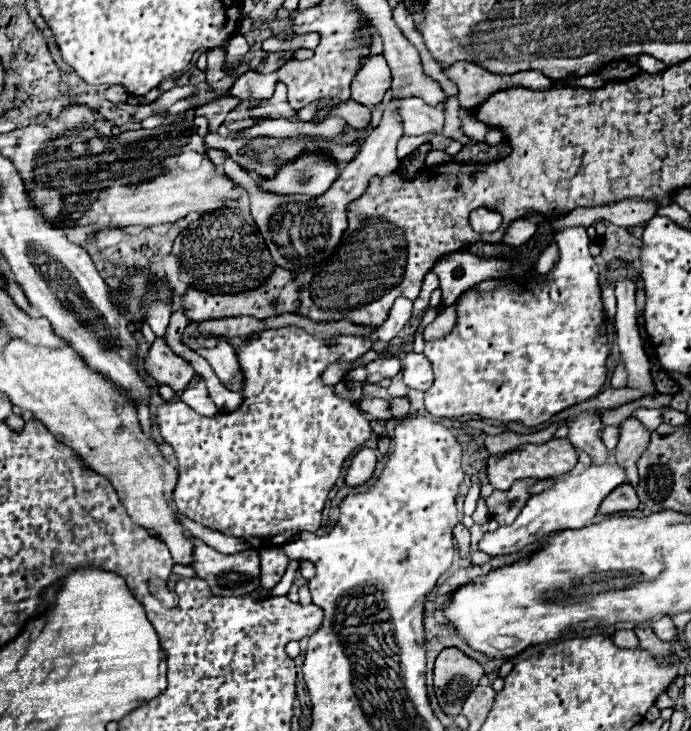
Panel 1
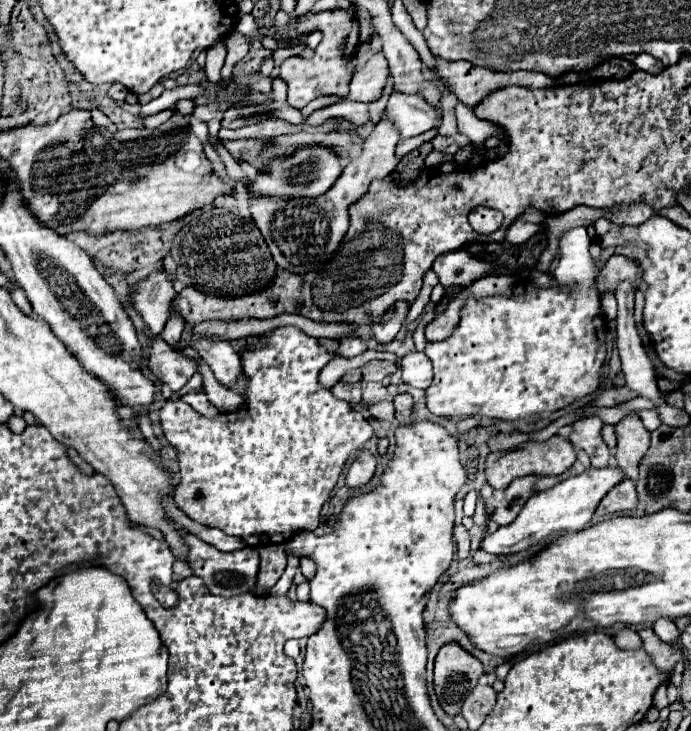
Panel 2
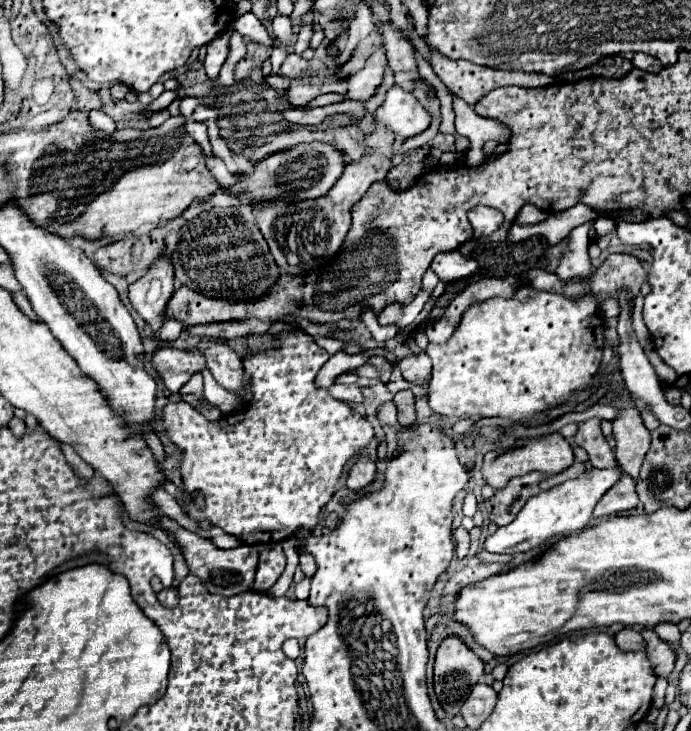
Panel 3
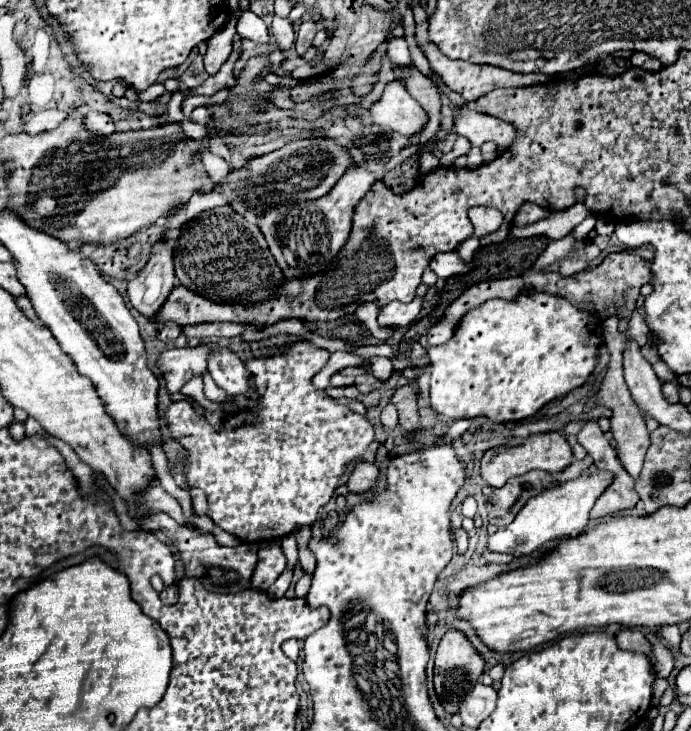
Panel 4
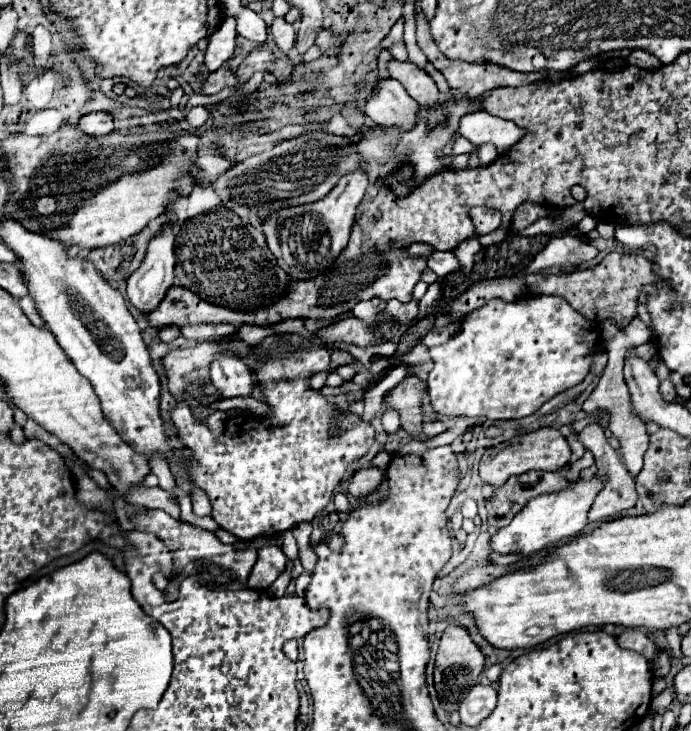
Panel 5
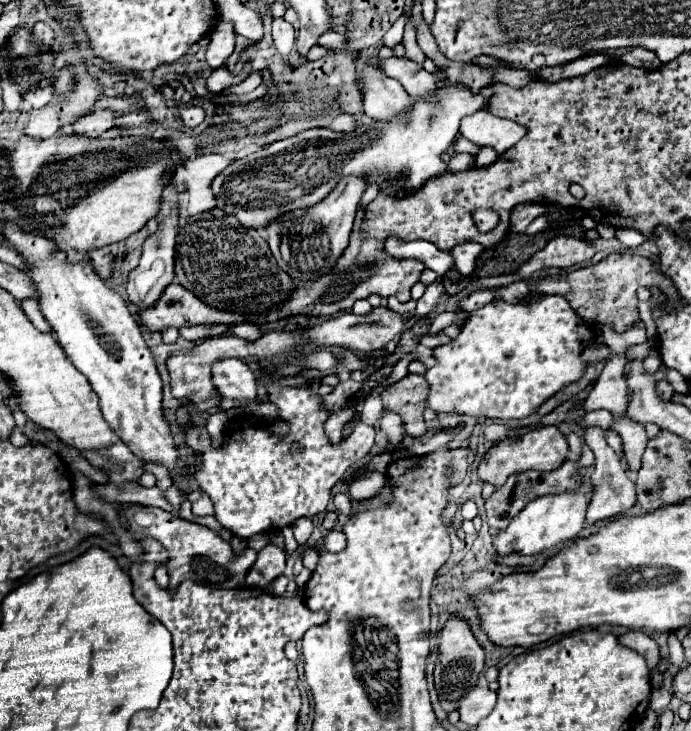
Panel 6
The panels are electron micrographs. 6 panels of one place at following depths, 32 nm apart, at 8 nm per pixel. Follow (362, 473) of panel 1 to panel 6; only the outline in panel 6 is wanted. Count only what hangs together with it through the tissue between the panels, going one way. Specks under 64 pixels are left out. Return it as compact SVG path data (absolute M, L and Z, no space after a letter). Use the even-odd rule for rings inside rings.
M380 472L362 474L360 478L356 478L356 480L350 484L350 496L352 496L356 502L370 500L370 498L374 498L378 492L382 492L384 484L386 484L386 476L380 474Z

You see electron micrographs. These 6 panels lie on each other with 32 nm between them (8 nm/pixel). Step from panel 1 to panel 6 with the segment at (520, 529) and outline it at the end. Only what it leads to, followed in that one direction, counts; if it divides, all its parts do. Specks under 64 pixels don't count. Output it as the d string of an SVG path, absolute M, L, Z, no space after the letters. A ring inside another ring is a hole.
M584 482L576 494L540 496L540 498L532 500L524 508L524 512L520 512L510 522L510 526L494 538L496 552L500 556L510 556L510 554L532 556L532 554L562 546L564 542L570 542L584 528L584 514L586 514L586 506L590 502L590 492L592 492L592 486L588 482Z

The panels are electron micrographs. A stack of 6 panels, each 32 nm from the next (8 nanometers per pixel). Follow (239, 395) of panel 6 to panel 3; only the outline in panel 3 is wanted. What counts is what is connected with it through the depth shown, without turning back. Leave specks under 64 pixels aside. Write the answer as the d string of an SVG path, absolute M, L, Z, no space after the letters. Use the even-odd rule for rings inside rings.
M202 340L202 344L206 346L204 352L208 352L208 370L212 372L214 380L226 388L232 394L240 394L244 392L244 364L242 358L230 350L226 344L220 342L208 342Z

